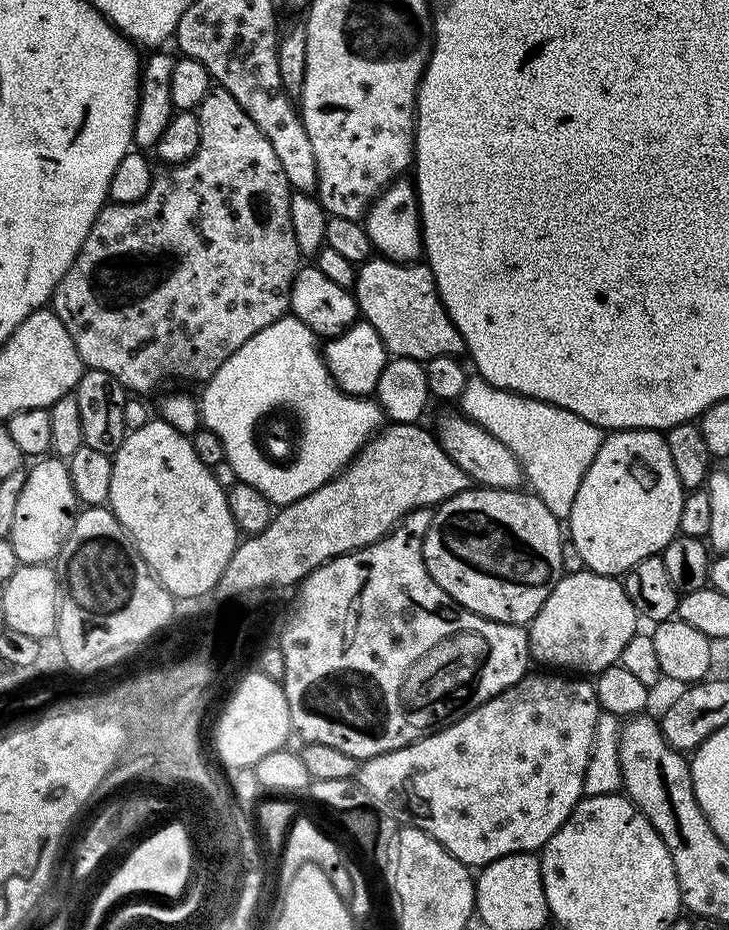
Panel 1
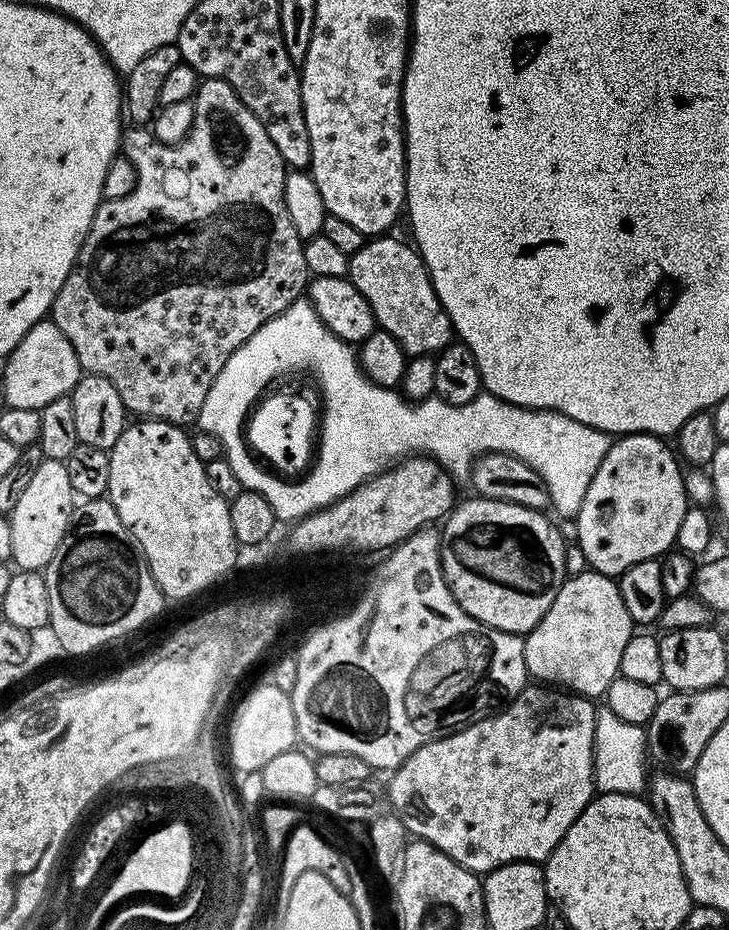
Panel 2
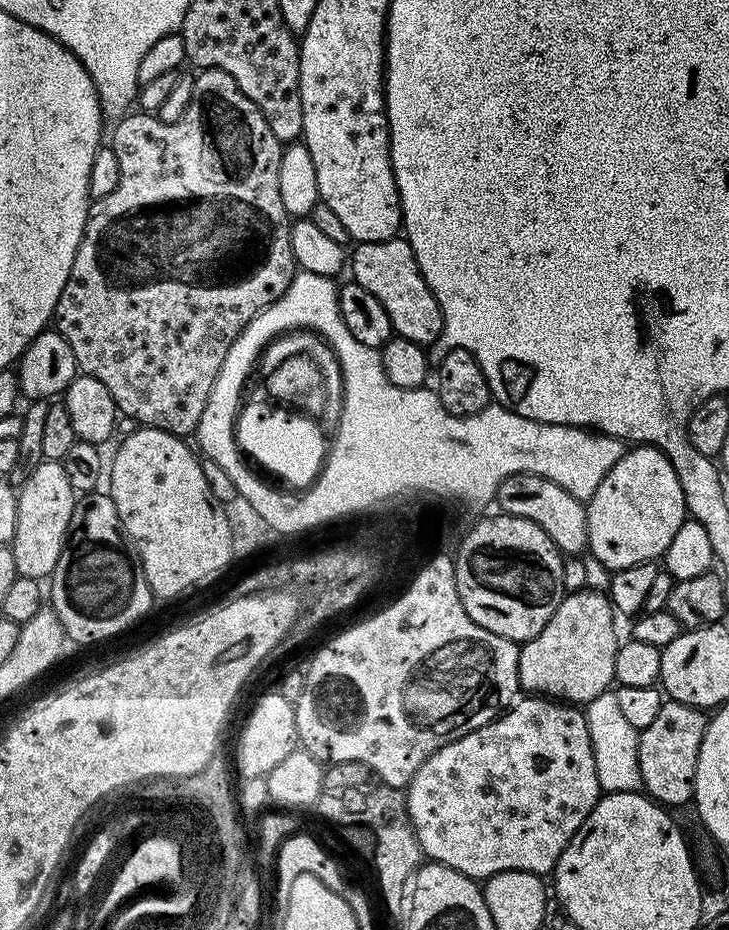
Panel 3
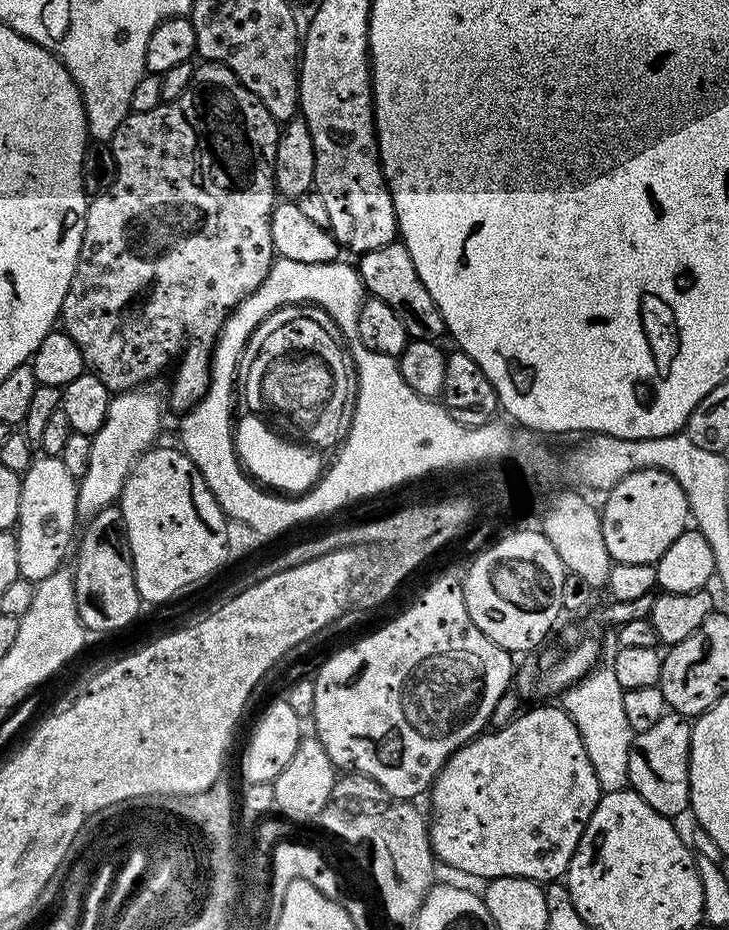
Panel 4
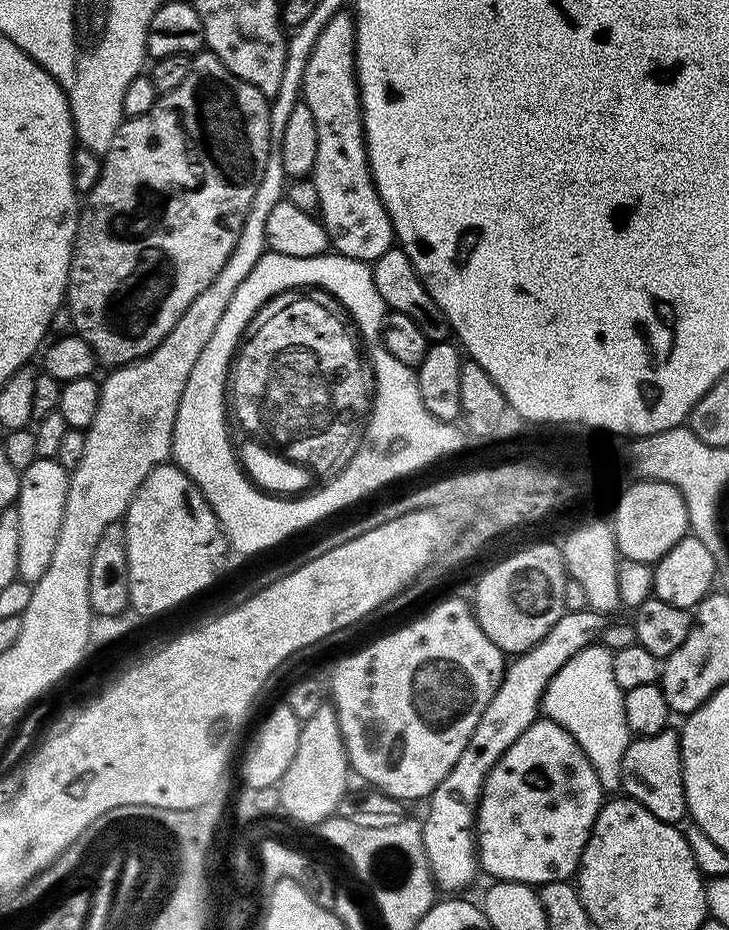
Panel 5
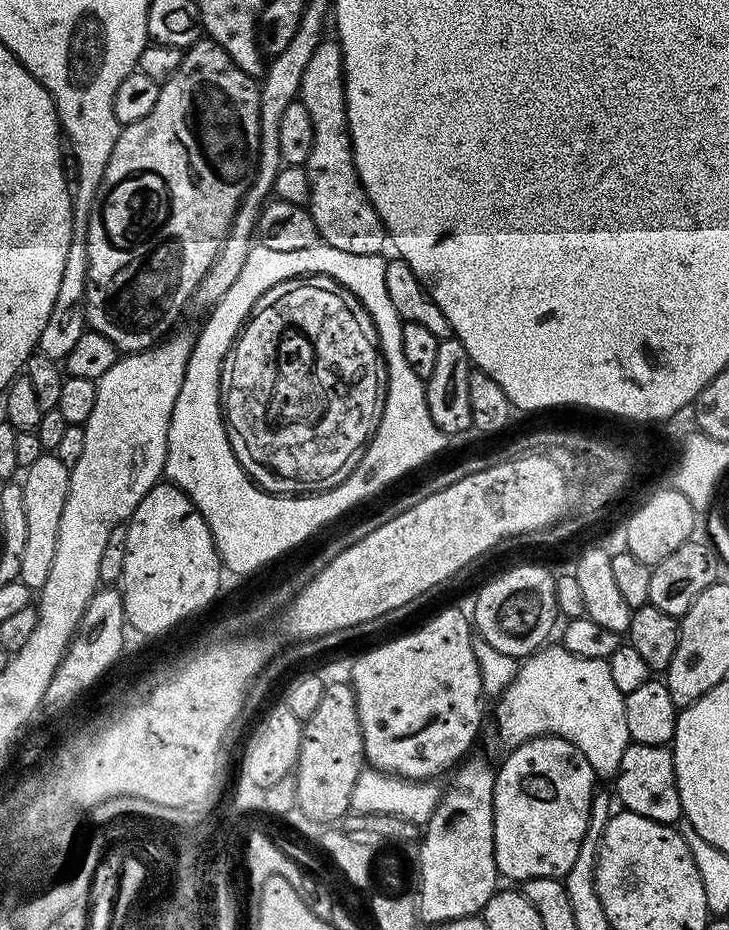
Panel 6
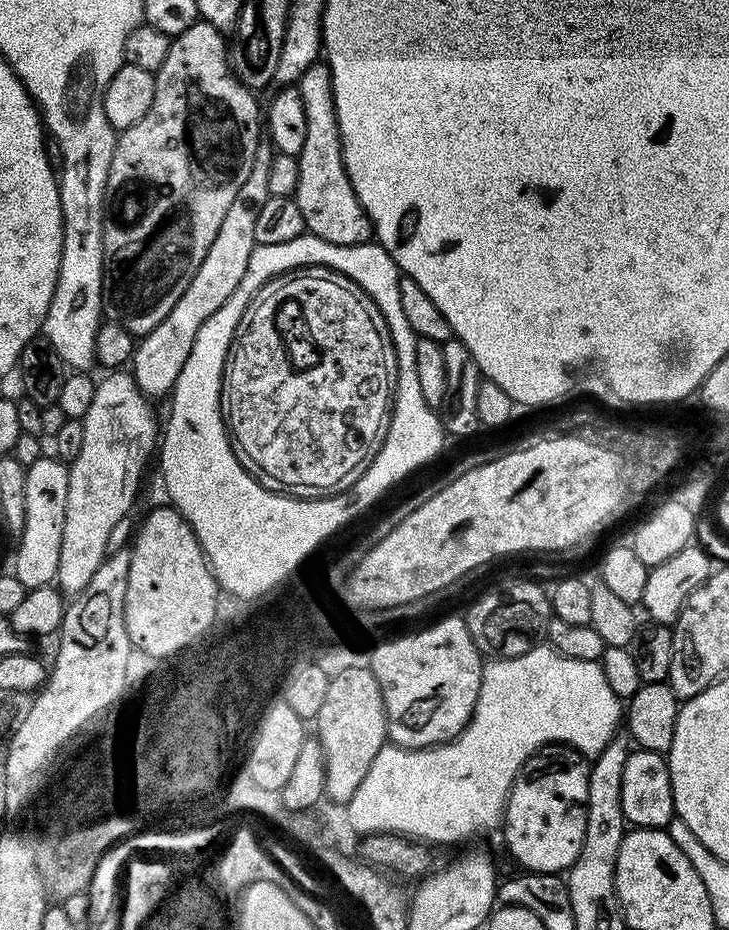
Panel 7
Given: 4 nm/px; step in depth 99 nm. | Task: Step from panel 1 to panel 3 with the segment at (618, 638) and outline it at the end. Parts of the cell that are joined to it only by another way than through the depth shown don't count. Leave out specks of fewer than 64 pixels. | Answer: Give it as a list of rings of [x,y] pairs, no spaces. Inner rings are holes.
[[[603,591],[569,592],[558,610],[532,640],[519,645],[518,674],[525,693],[559,698],[576,706],[586,706],[598,694],[613,687],[614,658],[618,647],[612,601]]]

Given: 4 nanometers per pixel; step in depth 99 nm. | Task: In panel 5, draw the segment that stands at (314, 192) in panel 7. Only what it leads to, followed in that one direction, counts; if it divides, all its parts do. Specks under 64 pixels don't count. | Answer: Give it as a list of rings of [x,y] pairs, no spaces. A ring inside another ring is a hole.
[[[347,11],[334,14],[314,44],[306,64],[302,102],[310,106],[310,114],[314,114],[314,127],[318,130],[318,158],[314,158],[310,178],[318,189],[319,219],[328,232],[328,243],[341,256],[375,262],[386,254],[386,250],[394,247],[394,233],[368,165],[368,147],[364,145],[364,113],[360,110],[360,86],[356,82],[356,21],[349,13],[347,16]]]

